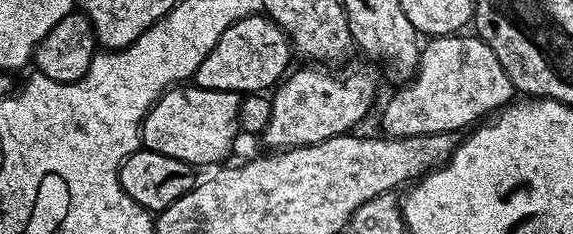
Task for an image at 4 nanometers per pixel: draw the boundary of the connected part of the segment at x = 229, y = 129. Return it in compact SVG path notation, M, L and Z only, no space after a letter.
M194 84L172 86L151 103L151 111L143 121L142 145L153 152L161 152L161 156L185 160L185 164L196 168L214 167L227 160L222 158L229 157L235 146L235 134L240 133L240 101L240 95L233 92L217 92Z

